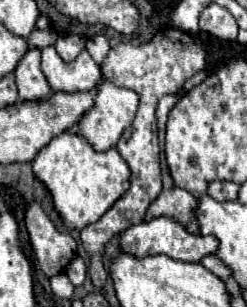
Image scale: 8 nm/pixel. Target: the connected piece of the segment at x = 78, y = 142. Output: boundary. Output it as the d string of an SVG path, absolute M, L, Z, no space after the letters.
M78 135L54 137L32 161L32 173L52 195L52 205L68 229L84 229L96 223L130 187L130 169L116 149L96 153Z

